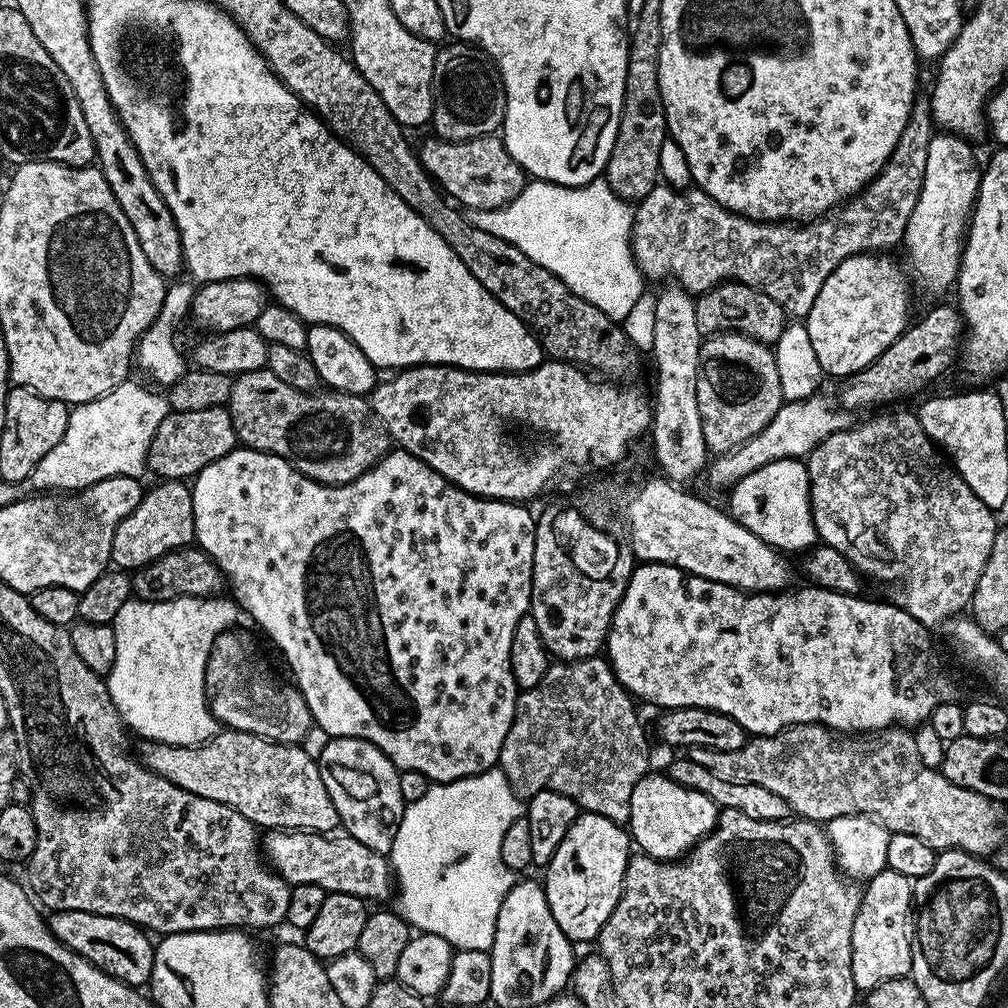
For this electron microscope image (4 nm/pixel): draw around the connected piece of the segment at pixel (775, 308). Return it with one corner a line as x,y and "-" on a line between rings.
730,280
714,286
709,292
701,292
695,297
696,317
701,337
715,336
721,332
741,332
743,336
772,346
790,323
784,307
774,298
762,294
737,280

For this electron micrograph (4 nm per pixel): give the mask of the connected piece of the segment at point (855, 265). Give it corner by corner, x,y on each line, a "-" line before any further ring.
865,254
863,256
851,256
850,258
846,258
838,266
838,270
834,270
834,274
830,274
830,278
826,278
826,282
822,282
822,290
818,290
818,298
814,298
814,306
810,306
810,310
806,317
806,325
809,330
811,345
814,346
815,357
817,357
818,362
821,363
822,370
829,377
844,376
843,378
851,378
855,376
857,372
870,367
903,332
908,331
908,325
910,323
908,311
912,308
912,296
908,293
908,288
910,289
910,280
906,275
905,269
903,267
900,269
888,256
891,255

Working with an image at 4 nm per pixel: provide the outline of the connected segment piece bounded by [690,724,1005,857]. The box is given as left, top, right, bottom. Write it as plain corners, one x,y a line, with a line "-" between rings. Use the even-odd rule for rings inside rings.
795,724
789,728
784,728
773,736
752,736
751,738
745,739
744,745
738,750
723,752
722,750
710,750
709,748
694,748
691,749
690,759
694,762
698,762
698,766
706,766
706,770
718,774
718,778
722,778
726,782
757,784
758,786
765,788
765,790
771,790
773,794
778,794
778,798
786,798
789,809
791,809
797,817
806,820
827,822
834,818
838,818
839,816
863,814
879,820
880,823
888,829
889,833
901,832
902,834
914,834
914,838
922,838
922,842
926,842
931,848
937,850
961,848
963,852
971,852
972,855
978,857
983,857
985,854
988,854
984,852
993,851
992,853
995,853
997,849
1005,843
1004,812
995,804
995,799
978,794
974,790
966,790
962,786
954,786
937,769
926,766
922,762
922,758
918,758
918,746
914,746
913,733
900,726
893,726
875,734
856,734
851,736
848,734
837,735
831,728
824,728
820,724

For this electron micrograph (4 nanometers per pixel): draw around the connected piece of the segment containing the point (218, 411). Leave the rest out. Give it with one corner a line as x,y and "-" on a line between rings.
227,407
189,412
171,411
154,432
146,468
160,480
187,481
210,466
210,462
218,462
218,458
230,454
237,446
234,422

